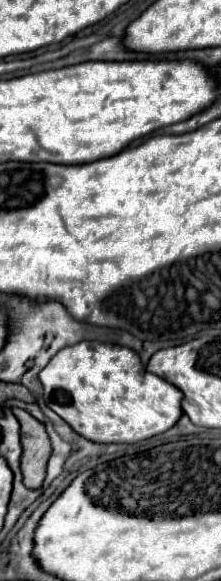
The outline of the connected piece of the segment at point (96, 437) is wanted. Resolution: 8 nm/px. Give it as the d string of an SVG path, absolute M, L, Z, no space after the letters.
M80 341L60 349L38 375L44 387L46 405L60 415L78 435L96 443L138 443L168 431L182 415L182 391L152 375L142 365L136 351L102 341Z

